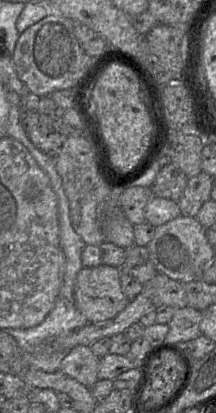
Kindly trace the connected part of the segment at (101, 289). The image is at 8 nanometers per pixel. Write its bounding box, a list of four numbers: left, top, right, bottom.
[74,264,129,323]

